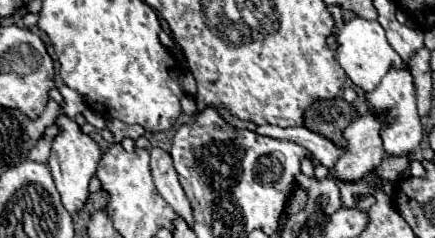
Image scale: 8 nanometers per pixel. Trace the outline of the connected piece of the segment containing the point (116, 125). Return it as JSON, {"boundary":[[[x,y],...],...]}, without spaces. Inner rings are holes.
{"boundary":[[[108,119],[108,129],[114,133],[114,139],[120,143],[124,137],[132,137],[132,139],[138,139],[140,135],[144,135],[146,131],[140,127],[140,125],[126,125],[124,121],[120,119]]]}

